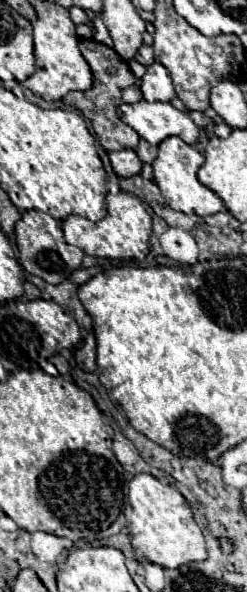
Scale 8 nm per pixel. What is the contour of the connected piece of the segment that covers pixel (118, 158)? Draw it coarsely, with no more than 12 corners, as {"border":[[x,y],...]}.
{"border":[[134,150],[110,152],[118,176],[134,176],[142,168]]}

